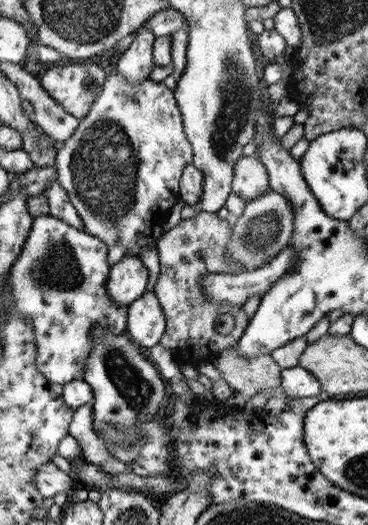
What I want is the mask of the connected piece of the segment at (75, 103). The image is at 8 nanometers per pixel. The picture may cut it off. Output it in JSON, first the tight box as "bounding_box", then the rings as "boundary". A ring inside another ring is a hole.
{"bounding_box":[39,61,105,120],"boundary":[[[73,61],[66,66],[54,65],[49,68],[39,78],[39,83],[42,90],[45,90],[51,99],[61,105],[67,114],[74,116],[78,120],[85,117],[105,80],[105,72],[98,65],[80,64]]]}

